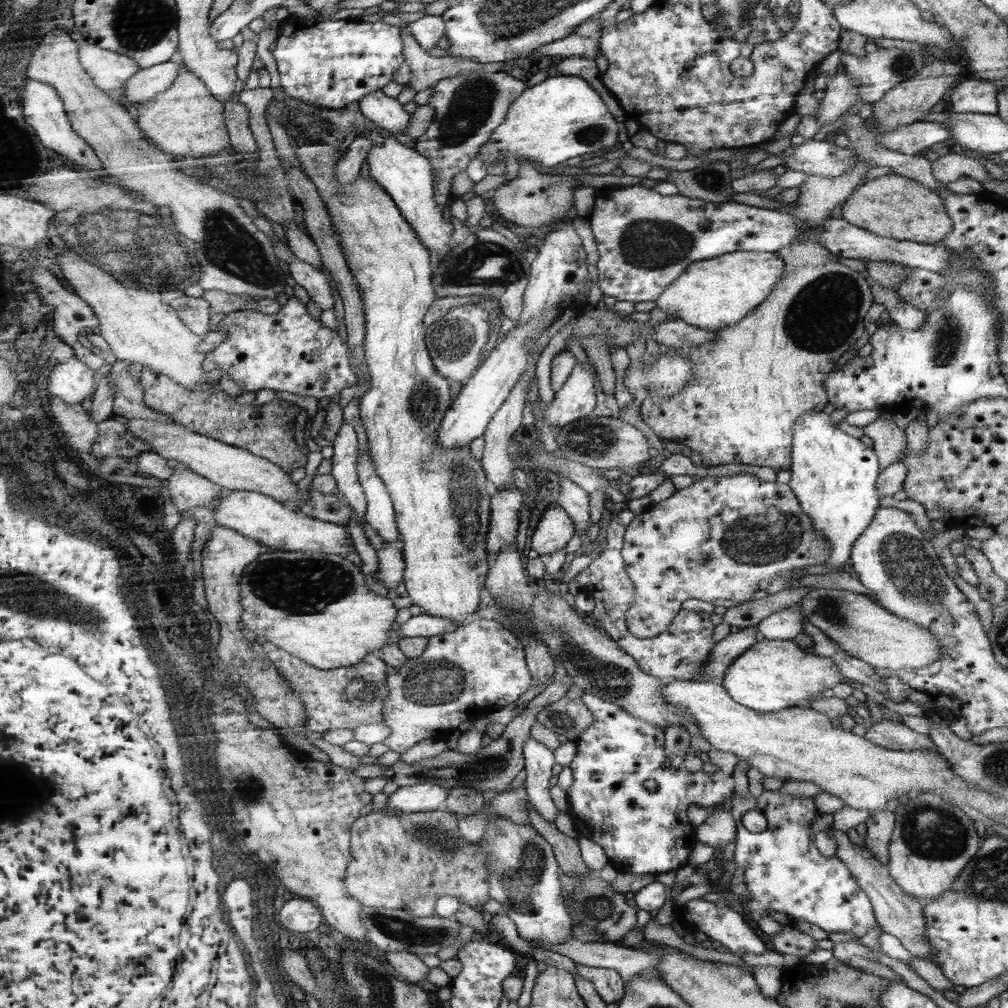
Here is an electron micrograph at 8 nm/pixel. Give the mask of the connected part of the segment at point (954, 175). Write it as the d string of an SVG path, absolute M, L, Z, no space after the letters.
M960 154L942 156L930 164L934 178L944 184L956 182L960 178L970 178L980 183L990 178L985 166L979 164L975 158Z

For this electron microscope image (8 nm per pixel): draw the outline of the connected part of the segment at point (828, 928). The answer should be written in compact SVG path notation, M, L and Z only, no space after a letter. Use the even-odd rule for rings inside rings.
M767 790L758 797L736 796L729 813L735 818L737 835L734 860L744 868L748 898L740 898L755 920L769 916L767 908L783 912L790 920L801 918L826 932L846 932L862 937L876 928L872 906L866 891L860 888L847 865L837 856L824 858L814 846L810 824L816 816L813 797L790 796L779 790ZM748 810L761 812L768 821L766 830L749 834L739 821Z

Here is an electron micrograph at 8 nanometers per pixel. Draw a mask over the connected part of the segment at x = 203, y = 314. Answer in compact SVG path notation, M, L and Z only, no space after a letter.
M181 294L172 302L172 306L193 333L201 337L209 333L212 315L209 302L202 297L196 298Z

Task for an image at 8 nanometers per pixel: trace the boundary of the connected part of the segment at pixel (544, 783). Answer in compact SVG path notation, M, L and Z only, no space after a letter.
M530 737L522 749L524 769L527 777L524 780L527 800L544 820L554 822L558 808L550 797L550 778L554 768L555 755L550 748Z

